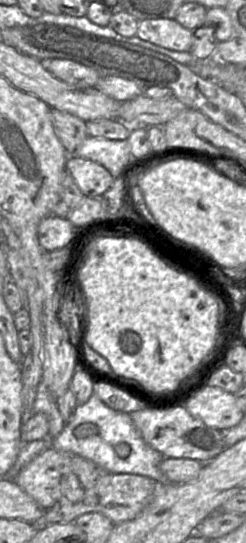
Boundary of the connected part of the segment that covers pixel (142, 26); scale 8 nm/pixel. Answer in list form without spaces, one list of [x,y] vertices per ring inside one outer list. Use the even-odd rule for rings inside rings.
[[[167,18],[138,20],[136,36],[179,52],[189,52],[193,43],[193,31]]]

